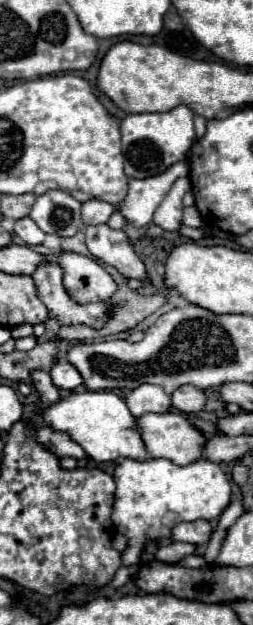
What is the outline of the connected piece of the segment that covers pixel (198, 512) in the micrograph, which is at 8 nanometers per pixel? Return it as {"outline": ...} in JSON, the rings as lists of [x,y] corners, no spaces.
{"outline":[[[124,458],[114,470],[114,482],[116,482],[116,500],[114,500],[112,522],[120,532],[124,532],[130,538],[128,548],[122,552],[124,566],[140,564],[140,554],[142,554],[148,534],[152,540],[158,540],[158,538],[170,536],[172,526],[178,522],[192,522],[192,520],[200,520],[200,518],[204,518],[204,520],[218,518],[230,502],[230,482],[228,482],[222,466],[216,462],[210,462],[210,460],[196,460],[186,466],[178,466],[166,458],[146,458],[142,462]]]}

